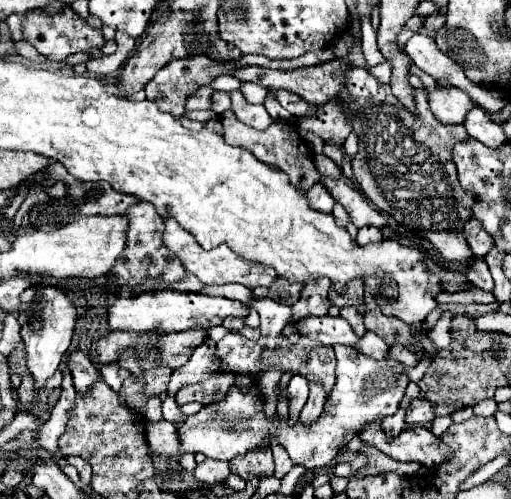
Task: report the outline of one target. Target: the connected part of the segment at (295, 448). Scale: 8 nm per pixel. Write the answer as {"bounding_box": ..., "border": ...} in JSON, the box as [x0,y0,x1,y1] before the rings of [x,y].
{"bounding_box":[177,344,409,470],"border":[[[335,344],[333,350],[335,350],[335,356],[337,356],[337,382],[335,382],[333,390],[329,392],[327,402],[325,402],[325,410],[323,410],[323,414],[319,416],[317,422],[291,426],[289,420],[285,420],[281,416],[275,416],[275,422],[271,424],[271,422],[267,422],[265,412],[263,412],[263,406],[267,402],[267,394],[261,388],[255,388],[255,386],[251,386],[249,390],[241,390],[241,388],[235,386],[235,388],[229,388],[229,392],[225,394],[225,398],[221,402],[203,406],[197,414],[187,416],[187,420],[177,428],[177,432],[179,432],[179,450],[203,452],[207,458],[213,458],[213,460],[233,460],[235,456],[247,454],[251,450],[261,450],[261,448],[269,446],[271,442],[277,442],[279,446],[283,446],[287,450],[287,454],[293,458],[295,464],[301,464],[301,466],[305,466],[309,470],[329,466],[333,462],[333,458],[367,424],[383,420],[385,416],[391,416],[399,408],[399,402],[401,402],[401,398],[405,394],[405,388],[409,384],[409,378],[407,378],[406,374],[407,367],[400,362],[390,359],[377,361],[373,358],[367,358],[361,352],[357,352],[355,348],[345,346],[345,344]]]}

